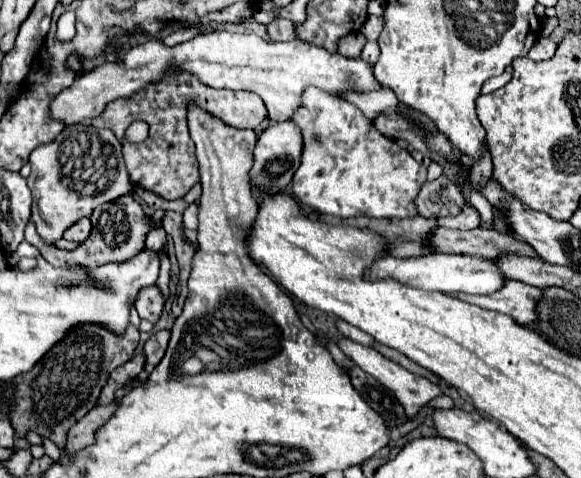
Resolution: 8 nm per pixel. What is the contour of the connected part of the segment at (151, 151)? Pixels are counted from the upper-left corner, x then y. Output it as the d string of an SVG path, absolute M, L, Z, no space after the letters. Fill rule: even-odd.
M172 73L164 77L158 85L148 85L128 99L108 103L104 113L100 113L100 117L94 117L90 123L94 127L108 127L118 137L118 141L122 143L126 169L136 187L148 189L164 199L180 199L190 191L194 183L200 181L198 161L194 157L194 143L186 123L190 105L196 105L216 119L224 121L226 125L238 129L256 129L266 119L264 103L254 93L212 89L196 81L196 77L188 73ZM136 119L142 119L150 125L150 137L142 145L130 143L126 139L126 129Z

